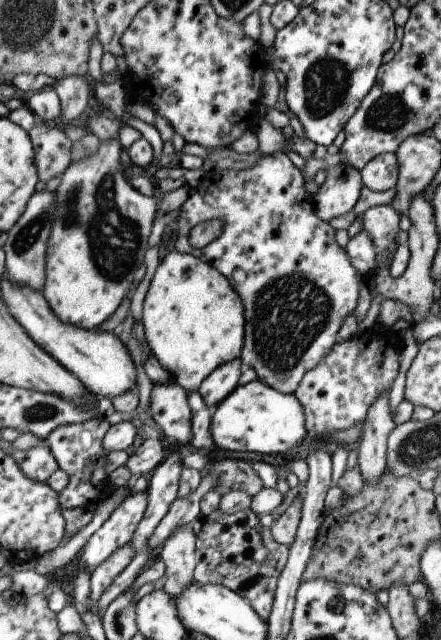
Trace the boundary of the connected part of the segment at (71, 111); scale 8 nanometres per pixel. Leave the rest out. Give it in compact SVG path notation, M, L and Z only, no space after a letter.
M69 75L57 79L52 88L60 100L63 121L75 121L88 108L92 92L85 77Z

